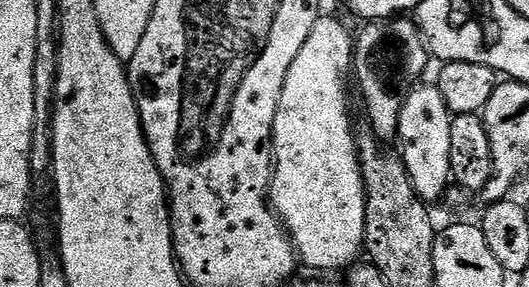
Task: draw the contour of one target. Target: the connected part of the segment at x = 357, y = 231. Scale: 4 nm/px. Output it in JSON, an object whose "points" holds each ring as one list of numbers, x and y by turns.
{"points":[[321,16,309,32,309,40,297,52,297,60,285,76,285,88,273,120,273,173,269,201,291,236,300,263,311,270,339,270,350,267,365,246,367,193,359,167,356,131,351,131,351,110,347,107,347,82,343,73,353,66,353,34,335,18]]}

